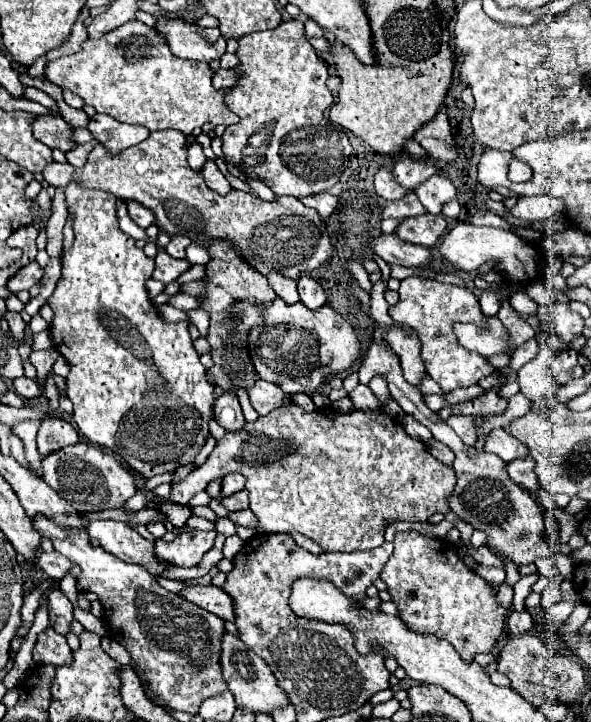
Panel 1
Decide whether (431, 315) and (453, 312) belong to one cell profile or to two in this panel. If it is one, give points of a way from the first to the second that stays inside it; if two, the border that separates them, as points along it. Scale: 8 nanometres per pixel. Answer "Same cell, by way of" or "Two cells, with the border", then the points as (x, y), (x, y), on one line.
Same cell, by way of (442, 311)

